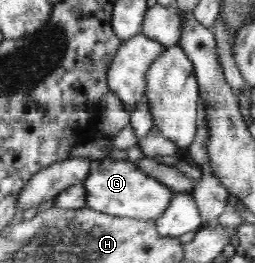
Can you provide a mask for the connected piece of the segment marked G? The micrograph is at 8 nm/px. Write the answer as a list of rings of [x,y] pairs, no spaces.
[[[109,157],[98,161],[82,184],[87,191],[86,207],[112,216],[131,217],[131,219],[137,220],[157,221],[158,217],[170,207],[176,196],[170,186],[165,185],[158,178],[151,177],[133,162],[114,160]]]

